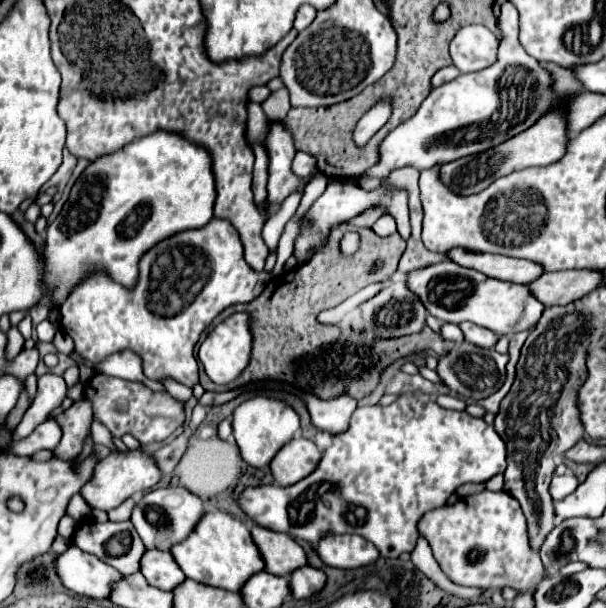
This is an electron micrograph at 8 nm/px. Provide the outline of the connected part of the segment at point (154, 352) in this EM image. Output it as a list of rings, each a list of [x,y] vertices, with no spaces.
[[[213,217],[205,227],[175,233],[173,237],[149,249],[139,261],[139,277],[135,287],[131,289],[115,283],[101,269],[89,273],[89,277],[83,277],[75,285],[73,293],[69,293],[67,301],[59,307],[61,327],[75,341],[77,353],[89,363],[99,363],[111,353],[133,349],[143,357],[143,373],[149,379],[173,377],[179,383],[193,387],[195,383],[199,383],[197,361],[193,355],[199,335],[223,309],[257,299],[267,281],[267,273],[257,273],[245,263],[243,243],[237,229],[229,221]]]

